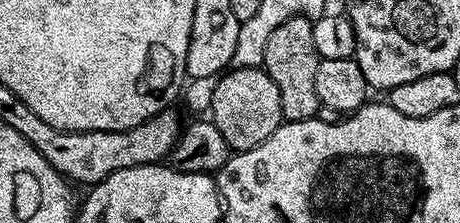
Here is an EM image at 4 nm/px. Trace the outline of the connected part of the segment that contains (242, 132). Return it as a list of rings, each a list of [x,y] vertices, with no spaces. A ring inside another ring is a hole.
[[[261,67],[232,68],[219,77],[216,90],[213,91],[209,117],[214,121],[217,131],[225,135],[225,143],[232,150],[242,151],[257,147],[265,143],[265,139],[269,139],[269,135],[273,135],[273,131],[277,131],[277,127],[284,122],[277,83],[273,83],[273,79],[269,79],[269,75]]]

